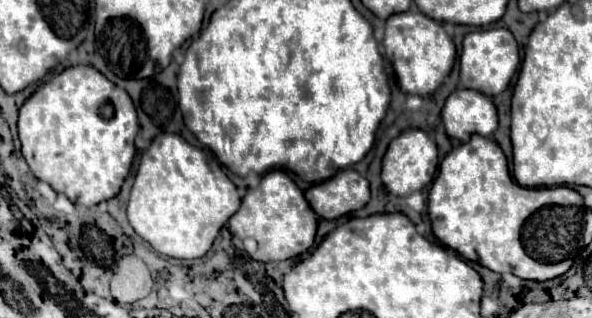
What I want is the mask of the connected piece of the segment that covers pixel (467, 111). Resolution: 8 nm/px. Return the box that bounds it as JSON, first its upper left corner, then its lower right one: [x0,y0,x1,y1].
[441,88,497,142]

